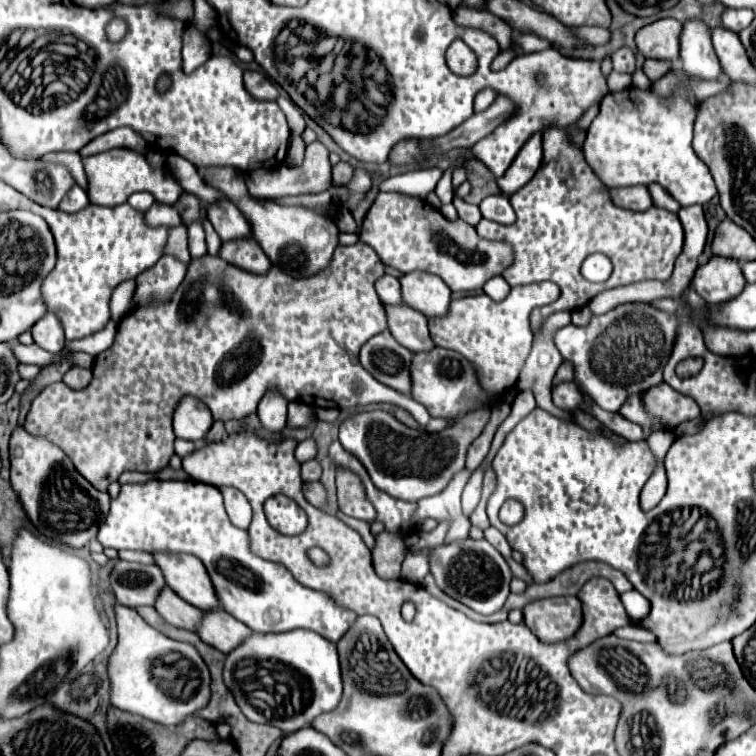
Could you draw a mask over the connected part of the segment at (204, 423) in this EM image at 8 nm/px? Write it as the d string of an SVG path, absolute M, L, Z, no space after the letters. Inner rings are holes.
M183 397L173 415L173 429L179 439L201 443L213 425L211 411L195 397Z

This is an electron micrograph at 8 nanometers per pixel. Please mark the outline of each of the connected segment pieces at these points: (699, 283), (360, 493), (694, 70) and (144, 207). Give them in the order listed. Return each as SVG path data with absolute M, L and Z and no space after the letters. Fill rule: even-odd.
M711 257L695 271L689 287L697 291L707 305L717 305L737 297L745 287L745 277L737 261Z
M349 469L337 471L337 497L339 497L339 509L345 515L363 521L371 521L375 517L375 509L367 501L359 477L355 477L355 473L351 473Z
M691 19L683 25L681 33L681 63L679 67L697 79L721 81L723 69L715 57L709 27L703 21Z
M141 191L141 193L133 193L133 195L127 199L127 203L129 203L133 209L137 209L137 211L147 213L147 211L151 209L151 205L155 203L155 199L151 197L151 193Z

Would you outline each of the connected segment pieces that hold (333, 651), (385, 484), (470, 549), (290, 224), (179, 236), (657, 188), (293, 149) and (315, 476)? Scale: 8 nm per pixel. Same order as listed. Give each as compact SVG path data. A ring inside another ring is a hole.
M287 631L287 633L253 633L243 645L227 655L223 677L243 715L253 723L267 723L281 729L285 735L309 727L319 713L335 711L343 695L343 679L337 645L319 637L313 631Z
M477 409L459 419L457 425L449 425L439 433L427 433L423 429L409 429L385 411L367 411L347 417L339 427L341 445L353 453L369 471L371 481L391 497L403 501L419 501L441 493L451 477L465 467L467 449L473 439L479 437L487 423L487 409Z
M465 539L455 541L451 545L435 547L431 553L431 573L437 585L447 595L465 603L467 607L471 607L481 615L491 615L505 605L505 599L509 595L509 583L513 577L501 553L493 549L493 545L489 545L485 539L481 541Z
M209 167L203 174L203 180L212 187L223 191L225 195L233 197L239 211L245 213L245 217L251 223L253 237L265 251L265 255L271 259L271 263L279 269L283 269L287 275L299 279L299 277L313 277L327 269L327 263L331 263L333 251L339 245L339 229L333 221L313 213L305 207L281 207L265 199L253 199L247 193L245 181L239 173L233 173L231 167Z
M185 225L169 229L169 237L167 237L163 255L173 255L183 265L189 265L188 233Z
M651 183L651 185L649 185L649 193L651 193L651 197L653 197L655 207L663 207L663 209L673 211L673 213L677 213L677 211L681 209L679 201L675 201L659 183Z
M291 135L290 144L287 156L291 159L290 166L298 167L301 165L301 159L303 159L303 153L305 153L306 144L303 143L301 135Z
M315 459L305 461L301 465L301 479L303 481L319 481L319 477L321 477L321 467L319 467L319 463Z

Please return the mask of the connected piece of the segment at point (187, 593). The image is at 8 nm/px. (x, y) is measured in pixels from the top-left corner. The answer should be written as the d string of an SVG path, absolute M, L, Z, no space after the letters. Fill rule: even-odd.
M155 553L155 561L161 567L167 585L181 599L203 611L221 607L211 577L197 557L183 553Z

